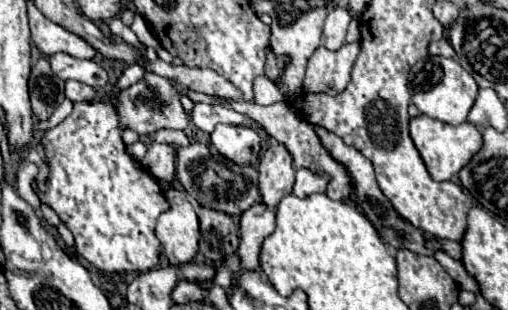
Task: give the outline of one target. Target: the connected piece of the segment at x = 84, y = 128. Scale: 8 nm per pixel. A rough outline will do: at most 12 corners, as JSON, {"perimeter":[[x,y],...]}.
{"perimeter":[[115,94],[45,132],[33,184],[111,274],[155,268],[169,204]]}

